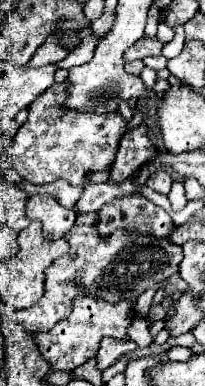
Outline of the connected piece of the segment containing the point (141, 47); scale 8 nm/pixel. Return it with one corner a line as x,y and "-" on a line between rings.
143,37
125,51
125,61
137,61
137,59
145,59
149,55
161,55
163,45
165,43
161,43
157,37

